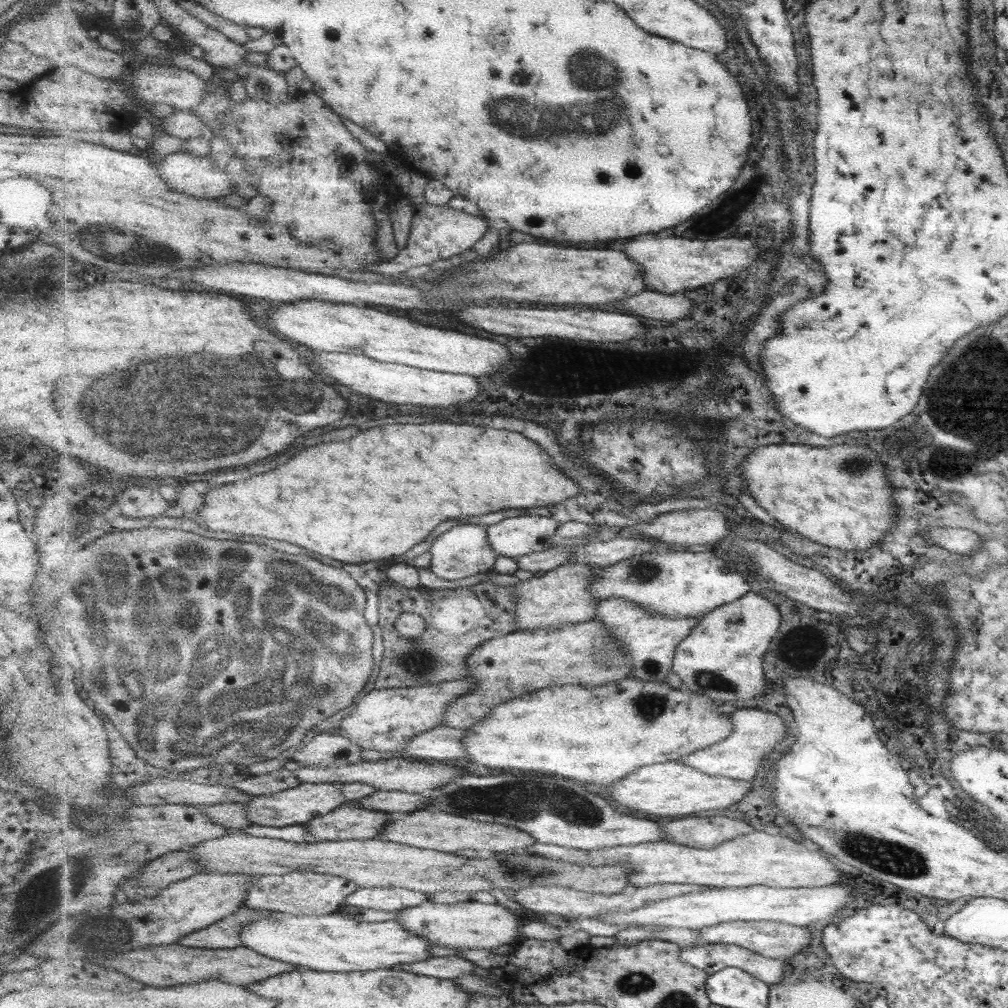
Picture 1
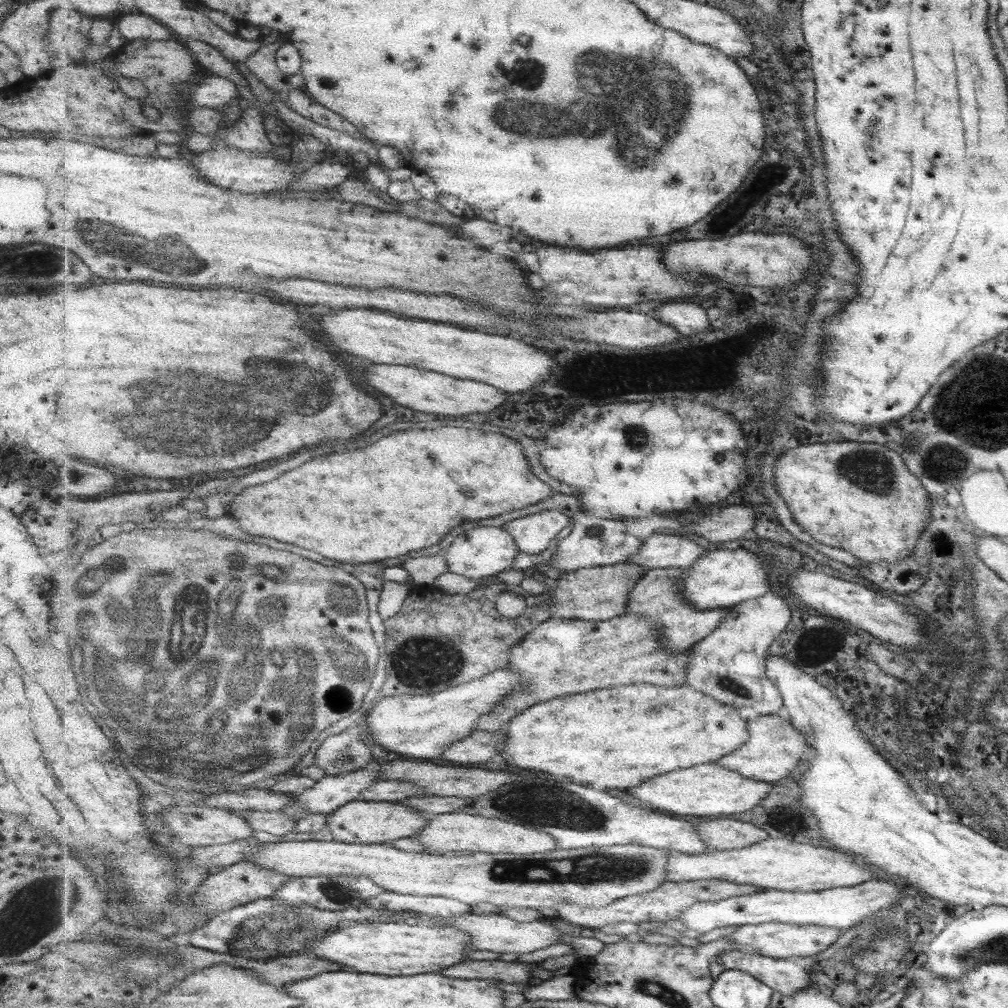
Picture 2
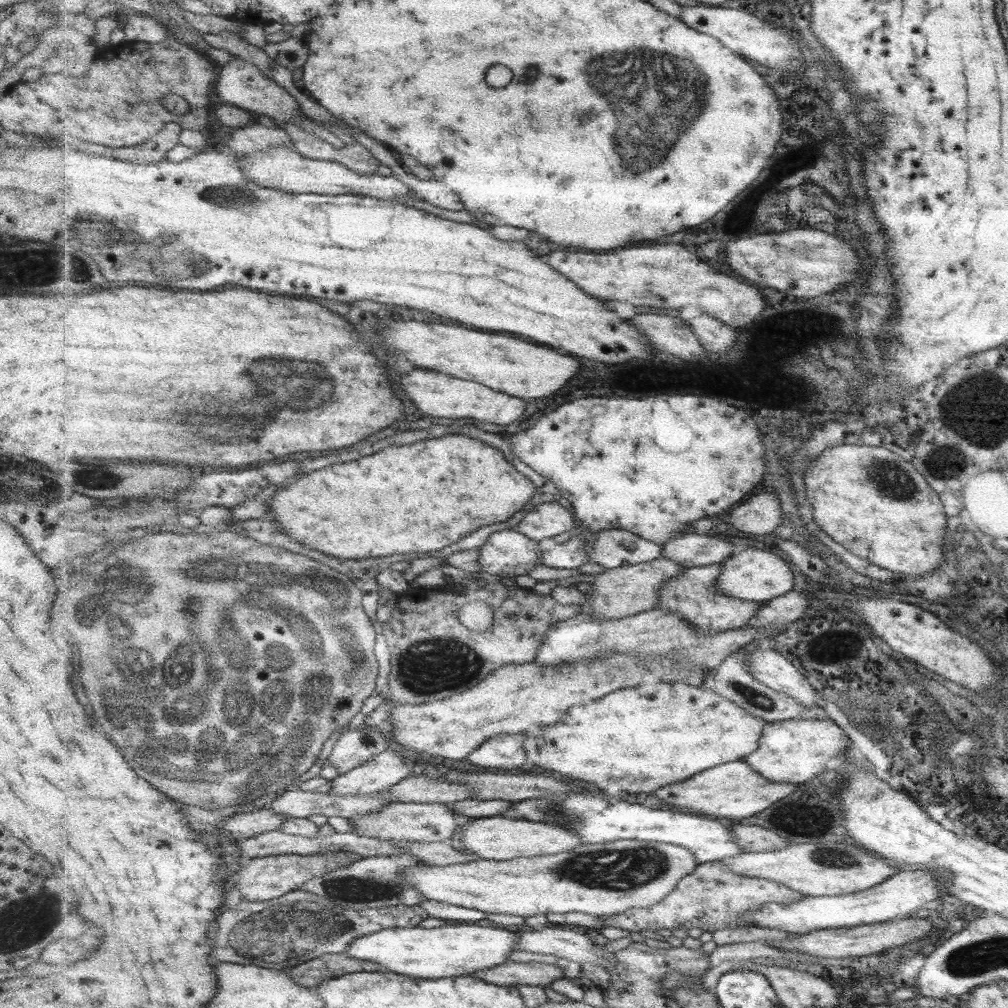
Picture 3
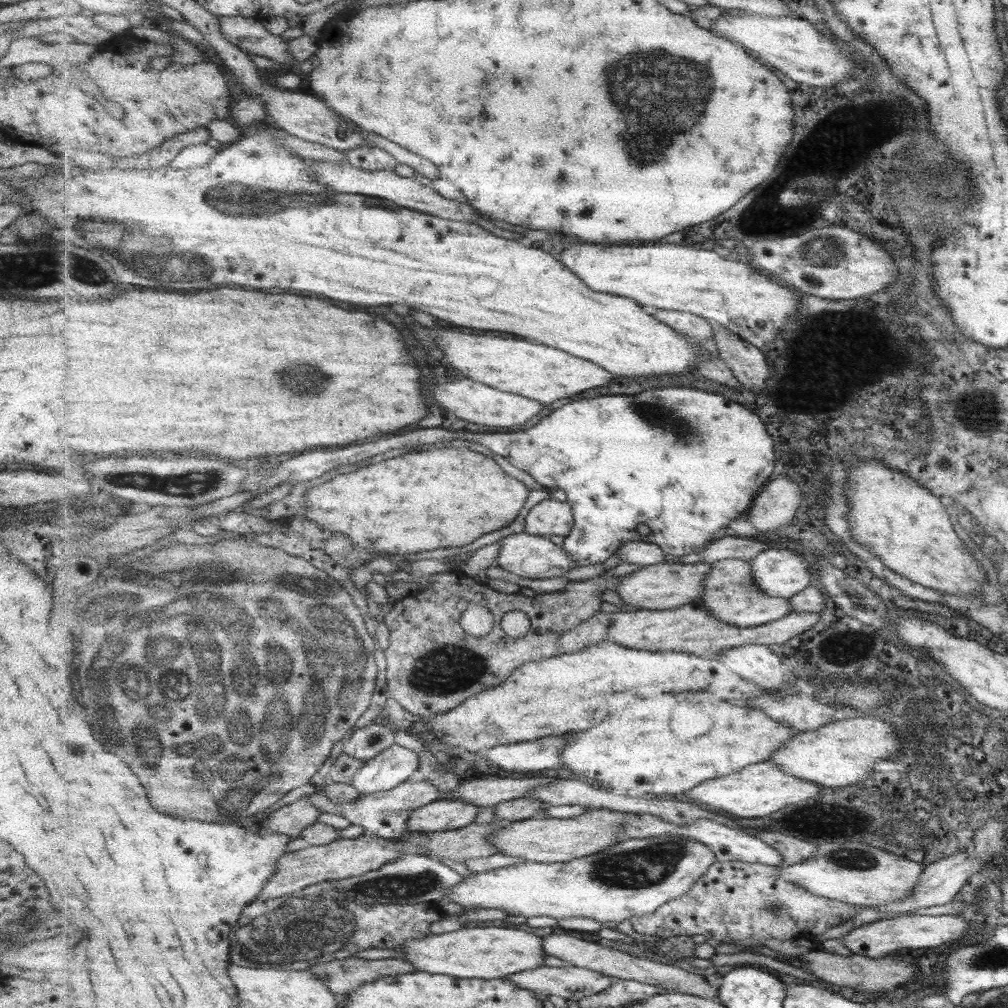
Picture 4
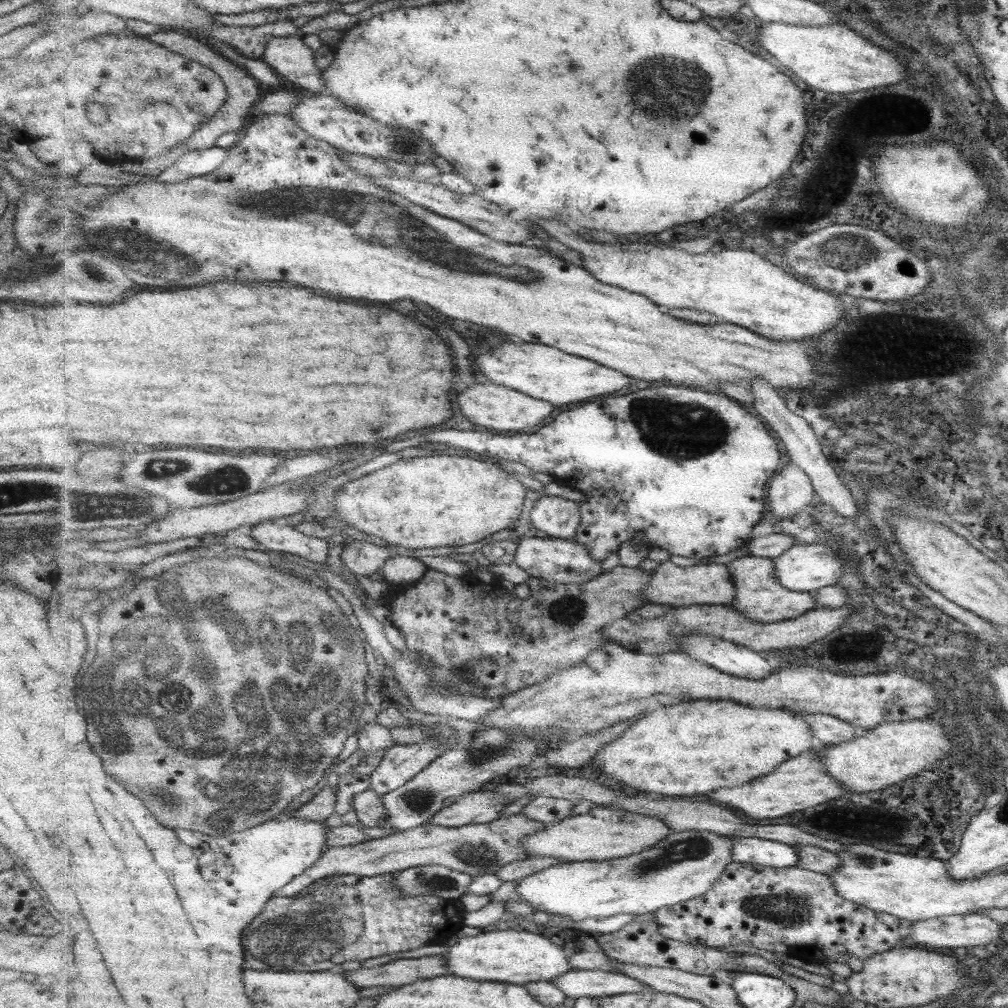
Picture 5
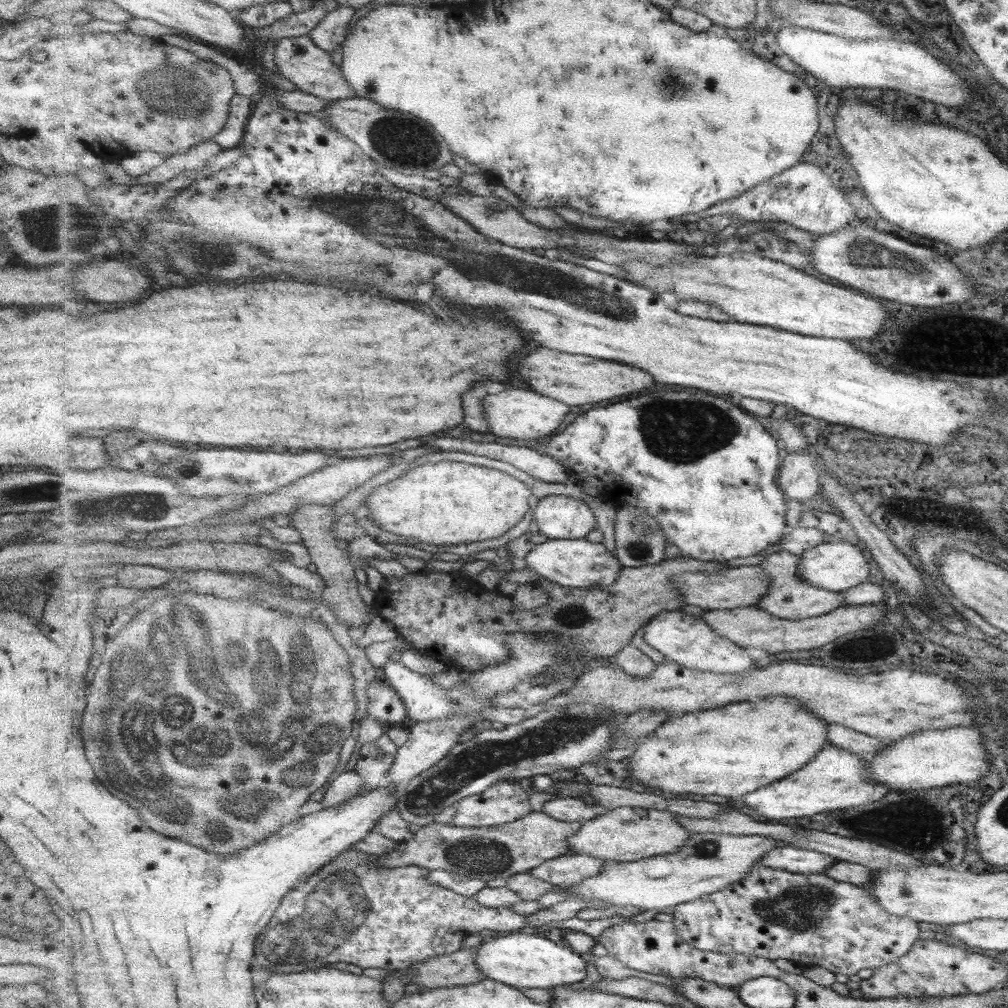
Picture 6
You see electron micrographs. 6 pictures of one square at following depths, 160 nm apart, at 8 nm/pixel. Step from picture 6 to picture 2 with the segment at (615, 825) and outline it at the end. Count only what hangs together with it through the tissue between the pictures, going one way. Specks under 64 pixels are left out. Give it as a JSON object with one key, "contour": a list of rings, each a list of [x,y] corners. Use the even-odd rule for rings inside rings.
{"contour":[[[465,811],[441,814],[429,820],[427,827],[417,835],[417,838],[424,845],[427,845],[430,852],[435,855],[455,854],[459,851],[489,854],[535,854],[549,853],[558,848],[555,837],[551,837],[551,834],[547,834],[547,832],[533,830],[530,827],[506,822],[499,818],[487,818]]]}

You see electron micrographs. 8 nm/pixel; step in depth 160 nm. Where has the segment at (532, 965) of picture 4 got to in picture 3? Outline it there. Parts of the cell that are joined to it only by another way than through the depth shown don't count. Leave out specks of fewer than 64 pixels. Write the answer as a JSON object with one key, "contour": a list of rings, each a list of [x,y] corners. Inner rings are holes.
{"contour":[[[467,924],[439,928],[393,928],[361,937],[348,948],[347,955],[380,964],[381,972],[412,977],[449,978],[469,976],[477,970],[495,968],[510,961],[519,936],[512,928],[491,928]]]}

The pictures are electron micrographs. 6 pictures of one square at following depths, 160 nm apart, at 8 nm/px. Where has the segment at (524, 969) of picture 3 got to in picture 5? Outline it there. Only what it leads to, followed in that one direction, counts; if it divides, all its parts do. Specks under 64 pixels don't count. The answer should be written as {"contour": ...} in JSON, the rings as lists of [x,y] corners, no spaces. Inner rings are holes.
{"contour":[[[572,969],[551,980],[566,996],[574,999],[629,994],[645,991],[648,986],[623,972]]]}

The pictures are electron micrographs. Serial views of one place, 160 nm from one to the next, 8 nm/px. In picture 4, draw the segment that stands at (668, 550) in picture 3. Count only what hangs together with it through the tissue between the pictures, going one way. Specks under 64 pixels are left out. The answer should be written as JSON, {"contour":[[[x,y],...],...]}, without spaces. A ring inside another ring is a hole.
{"contour":[[[724,536],[712,540],[703,547],[703,550],[698,550],[697,554],[701,557],[701,561],[711,564],[728,558],[750,561],[769,549],[769,545],[771,542],[758,542],[750,540],[749,537]]]}

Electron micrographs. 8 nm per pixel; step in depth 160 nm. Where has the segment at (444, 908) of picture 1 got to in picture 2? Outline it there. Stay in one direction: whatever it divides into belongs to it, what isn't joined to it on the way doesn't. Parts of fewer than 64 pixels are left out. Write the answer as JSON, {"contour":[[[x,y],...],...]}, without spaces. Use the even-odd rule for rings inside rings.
{"contour":[[[491,910],[472,911],[467,916],[454,916],[453,918],[431,916],[431,921],[434,923],[433,926],[455,928],[455,930],[467,932],[471,936],[471,943],[469,943],[471,950],[490,950],[498,953],[529,954],[529,952],[561,943],[561,935],[563,935],[559,928],[555,928],[553,921],[540,919],[534,922],[517,922],[503,914],[491,913]]]}

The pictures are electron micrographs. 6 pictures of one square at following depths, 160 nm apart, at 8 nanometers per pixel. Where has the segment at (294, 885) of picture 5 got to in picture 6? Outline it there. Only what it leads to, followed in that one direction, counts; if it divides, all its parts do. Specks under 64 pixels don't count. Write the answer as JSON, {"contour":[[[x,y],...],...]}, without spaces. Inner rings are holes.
{"contour":[[[534,811],[527,814],[527,817],[519,818],[519,821],[497,827],[466,828],[433,822],[431,825],[420,828],[411,840],[398,842],[400,845],[393,852],[389,852],[385,856],[378,856],[378,862],[375,862],[375,864],[385,868],[415,865],[429,870],[441,869],[457,872],[485,882],[489,882],[493,878],[506,880],[514,874],[527,873],[551,858],[575,854],[571,850],[568,838],[579,833],[581,824],[582,822],[561,822],[558,819],[551,818],[550,815],[543,814],[543,811]]]}

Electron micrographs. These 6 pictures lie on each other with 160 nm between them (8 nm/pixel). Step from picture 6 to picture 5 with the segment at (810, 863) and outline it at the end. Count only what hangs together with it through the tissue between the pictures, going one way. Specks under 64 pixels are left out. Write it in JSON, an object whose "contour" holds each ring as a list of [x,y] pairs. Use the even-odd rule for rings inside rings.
{"contour":[[[731,838],[734,840],[734,860],[737,862],[775,868],[799,864],[799,849],[787,843],[762,838]]]}

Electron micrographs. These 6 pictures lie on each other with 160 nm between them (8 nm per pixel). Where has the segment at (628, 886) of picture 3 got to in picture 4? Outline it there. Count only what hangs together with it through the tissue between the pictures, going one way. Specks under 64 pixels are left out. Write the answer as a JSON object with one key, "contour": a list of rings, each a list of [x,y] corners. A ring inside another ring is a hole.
{"contour":[[[649,837],[622,839],[597,854],[576,858],[569,862],[544,863],[524,861],[517,866],[498,868],[489,872],[475,872],[470,877],[448,890],[446,896],[461,906],[501,909],[511,915],[533,918],[550,916],[557,920],[580,916],[595,921],[620,923],[631,917],[653,914],[666,902],[687,894],[717,861],[717,855],[710,846],[689,837]]]}

